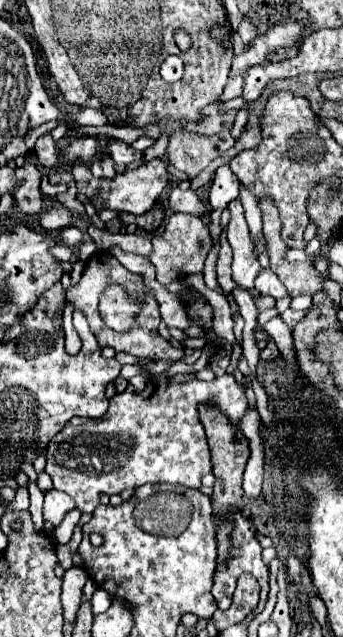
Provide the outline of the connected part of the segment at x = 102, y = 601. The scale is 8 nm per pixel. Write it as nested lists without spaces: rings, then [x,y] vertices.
[[[96,588],[96,592],[92,594],[92,612],[94,614],[100,614],[100,612],[104,612],[104,610],[108,610],[110,608],[110,604],[112,604],[112,598],[110,598],[110,594],[106,592],[106,590],[100,590],[100,588]]]

